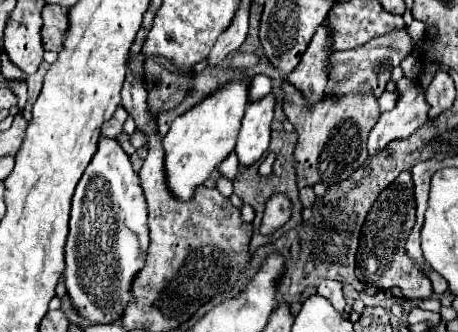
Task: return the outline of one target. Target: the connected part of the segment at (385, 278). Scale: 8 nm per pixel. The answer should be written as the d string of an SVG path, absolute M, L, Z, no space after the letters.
M402 171L374 201L372 209L360 231L360 247L356 253L356 277L364 285L374 285L378 289L398 287L408 299L428 299L432 297L432 283L422 273L422 267L406 255L406 239L416 223L416 197L412 173Z

